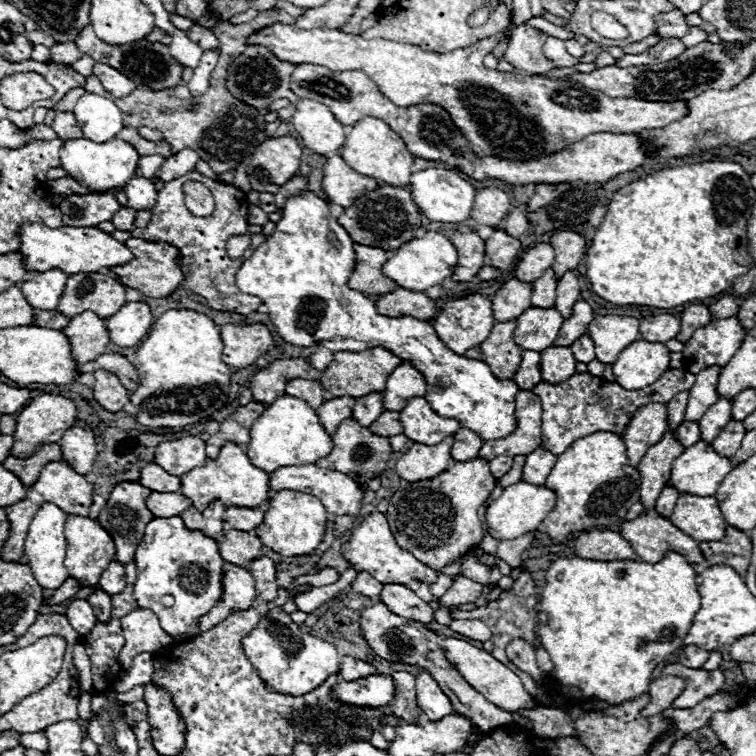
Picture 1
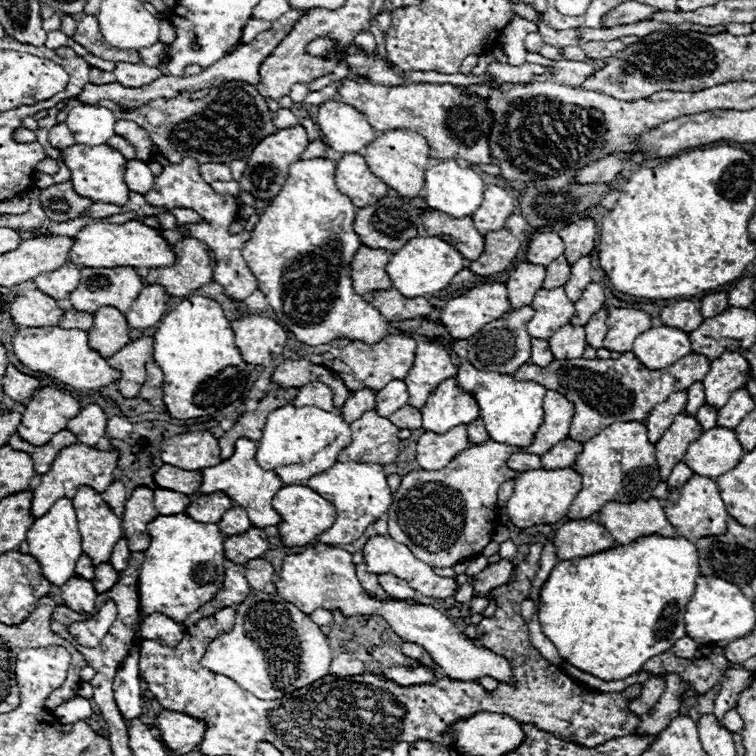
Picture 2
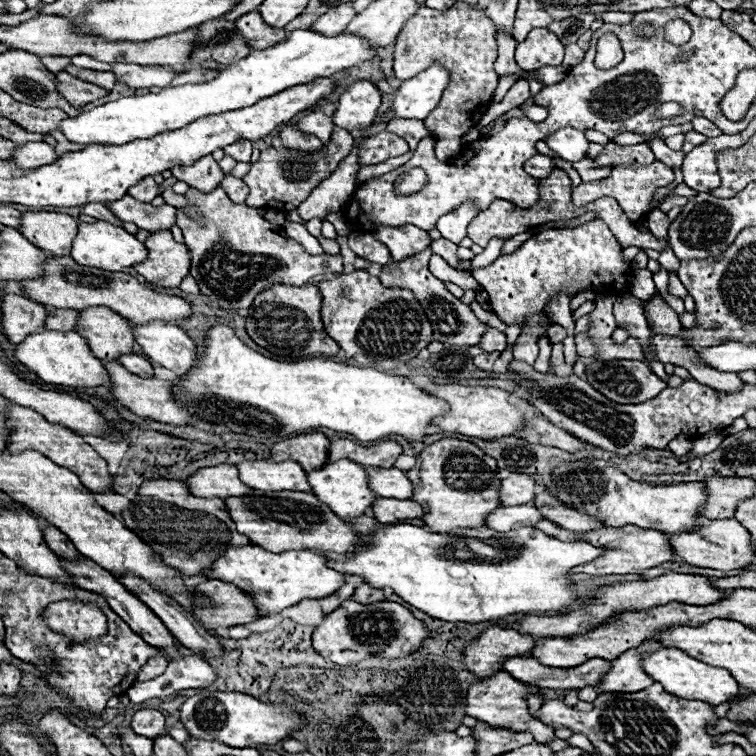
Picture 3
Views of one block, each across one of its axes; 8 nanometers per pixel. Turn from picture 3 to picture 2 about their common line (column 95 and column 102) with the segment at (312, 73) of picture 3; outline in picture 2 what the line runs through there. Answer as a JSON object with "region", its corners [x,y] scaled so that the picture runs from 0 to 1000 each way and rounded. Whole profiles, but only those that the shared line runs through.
{"region":[[[106,138],[95,143],[87,153],[87,167],[95,175],[101,190],[130,193],[140,190],[146,180],[151,180],[153,156],[143,143]]]}

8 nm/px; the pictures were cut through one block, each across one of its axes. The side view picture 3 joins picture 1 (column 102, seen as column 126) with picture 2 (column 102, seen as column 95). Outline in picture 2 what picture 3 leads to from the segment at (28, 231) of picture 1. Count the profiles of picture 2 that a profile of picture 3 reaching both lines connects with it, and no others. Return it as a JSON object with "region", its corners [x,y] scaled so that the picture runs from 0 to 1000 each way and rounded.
{"region":[[[169,291],[164,296],[122,294],[101,310],[101,323],[93,333],[93,347],[108,354],[153,354],[153,352],[228,352],[235,347],[228,325],[214,315],[209,302],[190,299],[185,291]]]}

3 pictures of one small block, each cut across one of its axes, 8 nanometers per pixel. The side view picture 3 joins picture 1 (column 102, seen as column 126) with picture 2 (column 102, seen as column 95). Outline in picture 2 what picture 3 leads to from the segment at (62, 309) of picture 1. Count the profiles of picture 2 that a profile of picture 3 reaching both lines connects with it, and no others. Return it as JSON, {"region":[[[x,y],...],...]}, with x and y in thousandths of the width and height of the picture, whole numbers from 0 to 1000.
{"region":[[[108,354],[106,378],[90,392],[95,407],[106,413],[124,415],[135,405],[151,405],[167,413],[185,384],[190,381],[190,368],[183,365],[180,354]]]}

